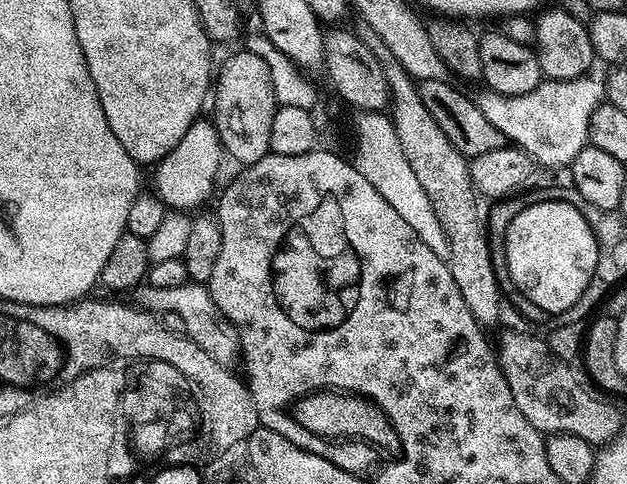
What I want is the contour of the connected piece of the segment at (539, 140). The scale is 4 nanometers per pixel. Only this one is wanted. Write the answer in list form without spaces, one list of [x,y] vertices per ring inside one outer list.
[[[583,77],[580,79],[569,79],[568,81],[556,81],[546,79],[532,93],[523,95],[496,95],[486,93],[483,99],[477,100],[478,108],[500,129],[503,140],[509,141],[513,146],[526,151],[534,160],[535,164],[546,167],[565,168],[580,153],[582,148],[587,146],[590,137],[590,118],[593,113],[604,102],[604,83],[601,78],[590,79]]]

